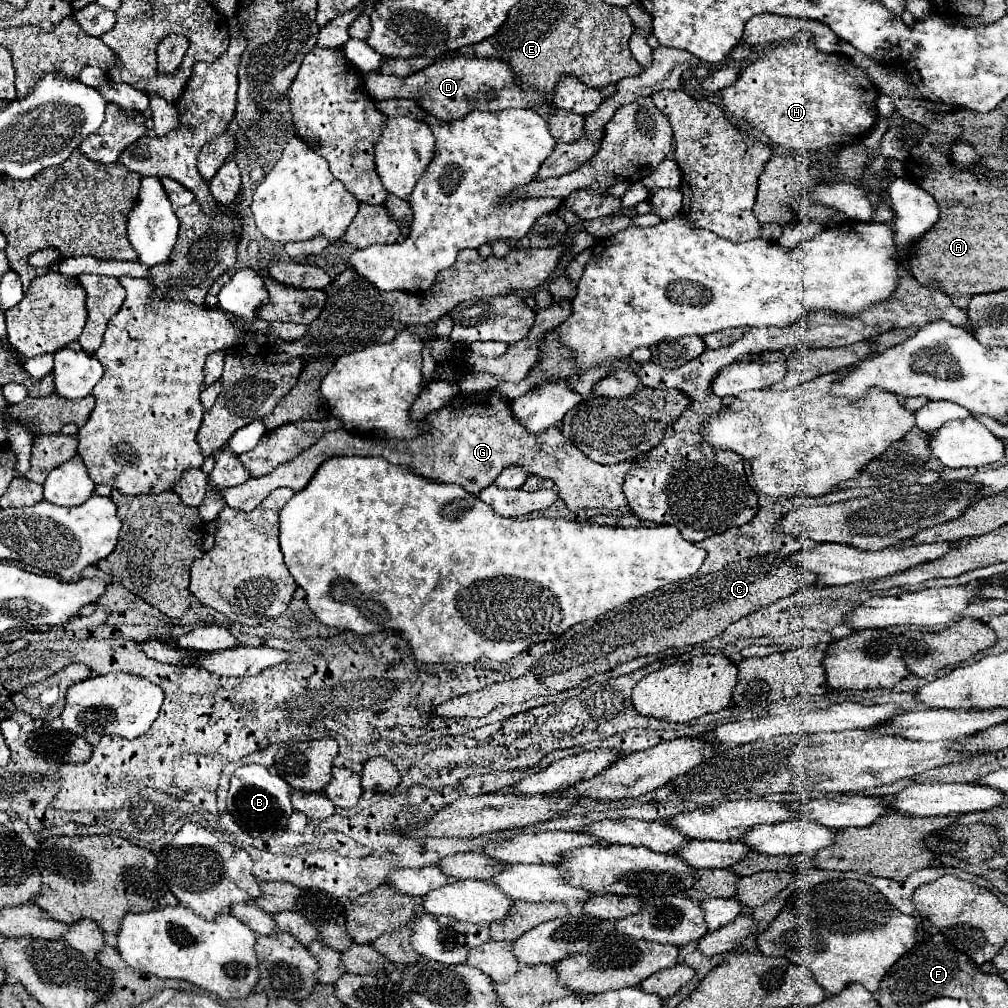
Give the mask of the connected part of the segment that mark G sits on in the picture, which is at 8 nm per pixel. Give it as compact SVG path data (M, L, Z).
M495 391L473 393L473 395L457 395L447 407L433 411L429 417L431 431L429 435L417 437L413 441L387 441L387 439L367 439L361 435L347 433L345 429L335 429L325 433L321 441L311 445L311 449L303 451L289 463L279 465L275 471L263 477L251 477L243 485L231 487L223 493L223 499L229 507L237 511L253 511L271 491L277 487L289 487L293 491L301 491L307 487L317 467L335 455L367 455L367 457L383 457L395 465L407 465L417 475L439 481L439 483L455 483L461 485L467 493L479 493L483 487L495 483L499 473L509 465L523 465L529 473L547 477L555 481L557 493L561 501L571 509L609 509L609 511L629 511L627 499L623 497L623 481L625 473L635 467L637 461L617 463L617 465L599 465L585 457L569 439L561 435L559 429L547 429L545 433L533 437L525 431L517 419L511 415L507 401L497 397Z

